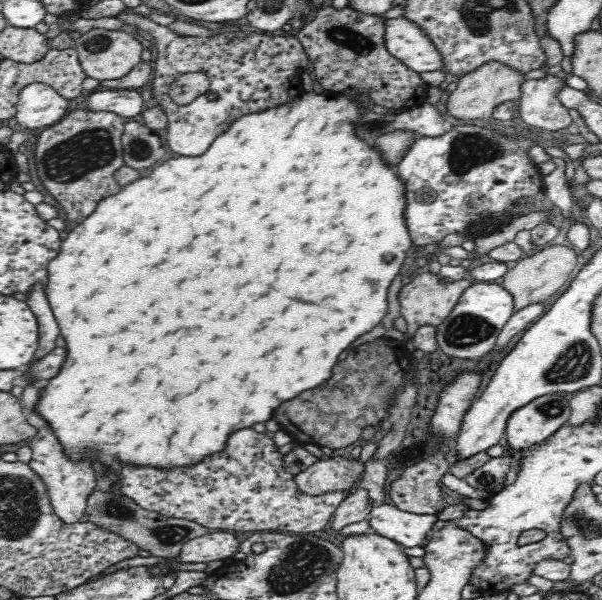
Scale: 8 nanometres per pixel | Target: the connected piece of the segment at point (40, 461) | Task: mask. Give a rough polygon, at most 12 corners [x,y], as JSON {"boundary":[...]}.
{"boundary":[[23,383],[37,430],[27,464],[45,482],[55,514],[77,523],[95,489],[88,459],[66,456],[36,412],[42,389]]}

